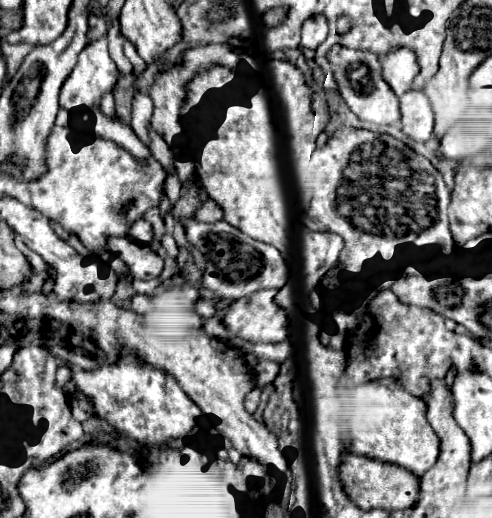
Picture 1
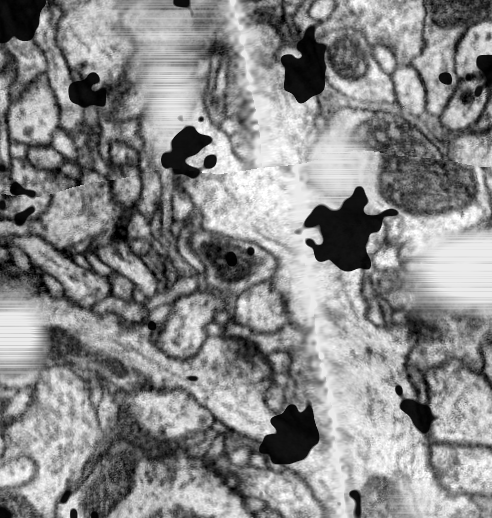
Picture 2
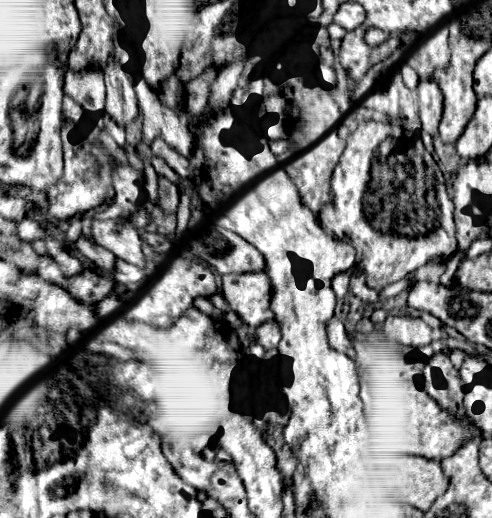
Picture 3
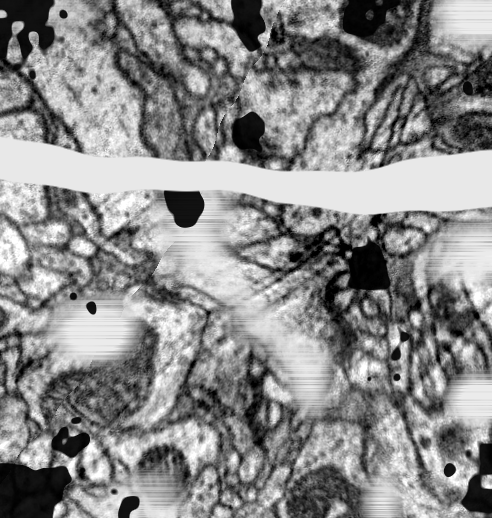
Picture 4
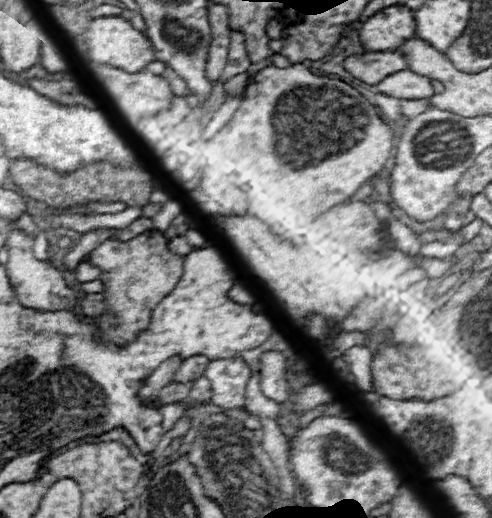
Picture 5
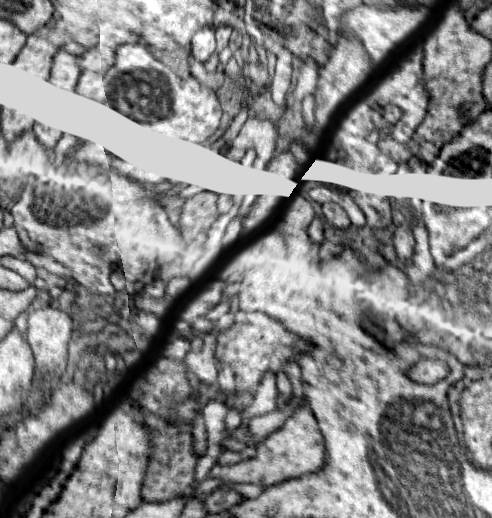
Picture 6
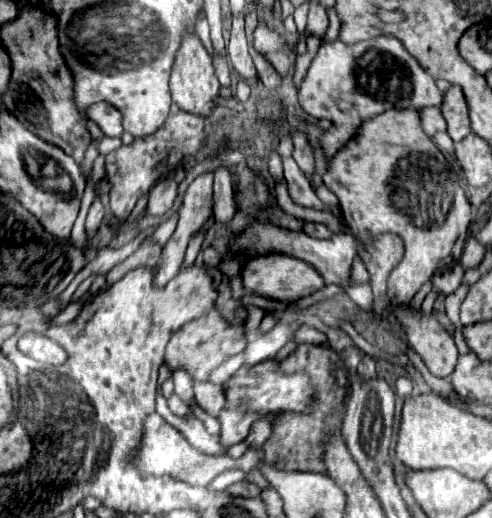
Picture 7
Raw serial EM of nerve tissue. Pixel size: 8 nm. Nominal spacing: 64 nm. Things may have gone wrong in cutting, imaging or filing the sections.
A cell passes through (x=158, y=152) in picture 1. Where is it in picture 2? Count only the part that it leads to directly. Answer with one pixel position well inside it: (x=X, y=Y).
(x=151, y=200)

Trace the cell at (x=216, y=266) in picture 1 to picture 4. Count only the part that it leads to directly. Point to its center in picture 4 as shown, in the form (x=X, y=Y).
(x=280, y=253)

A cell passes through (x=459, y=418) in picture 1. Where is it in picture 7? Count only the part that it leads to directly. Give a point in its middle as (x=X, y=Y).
(x=483, y=383)

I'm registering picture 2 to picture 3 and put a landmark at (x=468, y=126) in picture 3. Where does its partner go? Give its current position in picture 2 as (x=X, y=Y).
(x=455, y=101)

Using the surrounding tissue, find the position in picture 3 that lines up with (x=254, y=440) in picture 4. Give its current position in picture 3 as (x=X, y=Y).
(x=296, y=83)

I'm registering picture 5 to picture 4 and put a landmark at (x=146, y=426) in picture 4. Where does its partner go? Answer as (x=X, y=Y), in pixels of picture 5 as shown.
(x=387, y=142)

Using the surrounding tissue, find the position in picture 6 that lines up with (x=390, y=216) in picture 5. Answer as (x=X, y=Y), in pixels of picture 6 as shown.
(x=210, y=140)

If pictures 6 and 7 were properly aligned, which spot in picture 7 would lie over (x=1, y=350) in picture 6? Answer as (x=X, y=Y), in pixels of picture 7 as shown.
(x=485, y=374)

